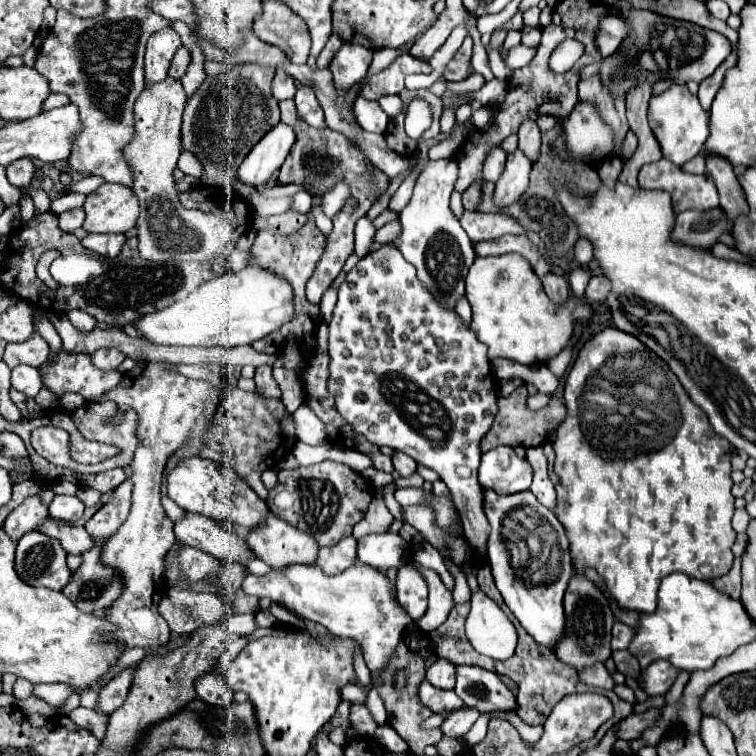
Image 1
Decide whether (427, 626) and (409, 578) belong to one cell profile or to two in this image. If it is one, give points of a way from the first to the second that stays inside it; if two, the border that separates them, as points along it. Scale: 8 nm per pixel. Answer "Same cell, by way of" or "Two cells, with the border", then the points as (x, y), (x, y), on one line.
Two cells, with the border (406, 564), (417, 568), (417, 571), (423, 576), (428, 587), (428, 609), (425, 615), (417, 622)

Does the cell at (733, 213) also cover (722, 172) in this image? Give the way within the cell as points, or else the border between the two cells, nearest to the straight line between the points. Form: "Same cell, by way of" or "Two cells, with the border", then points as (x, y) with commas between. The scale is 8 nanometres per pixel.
Same cell, by way of (733, 193)

